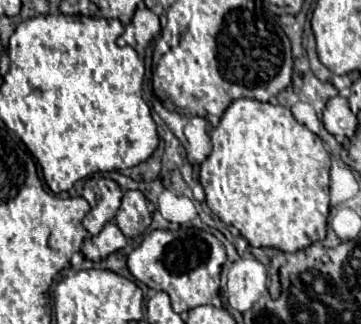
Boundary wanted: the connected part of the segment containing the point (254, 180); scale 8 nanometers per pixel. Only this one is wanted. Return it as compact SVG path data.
M238 99L226 109L210 137L214 149L200 165L200 183L206 191L206 205L214 215L226 225L234 225L252 247L274 247L294 253L326 237L326 219L330 213L330 155L322 139L298 123L288 107L256 99Z

